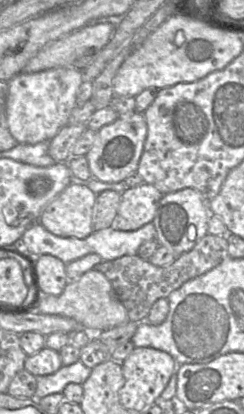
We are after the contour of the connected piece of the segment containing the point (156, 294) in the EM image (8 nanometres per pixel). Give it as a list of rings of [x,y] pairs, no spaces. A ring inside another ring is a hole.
[[[208,233],[191,250],[179,255],[174,262],[166,266],[153,265],[136,254],[103,261],[93,269],[103,273],[111,282],[118,299],[127,310],[129,320],[141,323],[146,320],[151,307],[158,299],[167,298],[185,282],[205,274],[228,257],[227,236]]]

